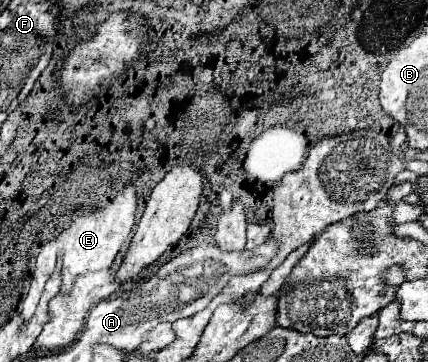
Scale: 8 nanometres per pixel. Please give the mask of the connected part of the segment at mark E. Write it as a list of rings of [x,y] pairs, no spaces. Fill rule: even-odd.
[[[126,187],[108,205],[100,207],[98,211],[94,211],[90,215],[76,217],[70,223],[70,227],[66,227],[58,237],[48,241],[36,257],[36,265],[34,265],[34,271],[32,271],[32,281],[30,281],[28,295],[18,305],[16,313],[20,313],[20,319],[26,321],[34,315],[34,309],[36,309],[36,303],[42,295],[44,283],[56,271],[56,263],[58,263],[60,257],[62,257],[62,269],[60,269],[62,287],[60,287],[60,293],[68,293],[74,287],[74,281],[76,281],[78,275],[84,275],[88,271],[96,271],[96,269],[102,269],[102,267],[108,269],[112,265],[114,257],[118,255],[122,243],[126,241],[126,237],[132,231],[134,215],[136,215],[136,193],[134,193],[132,187]],[[60,251],[62,251],[62,255],[60,255]]]

